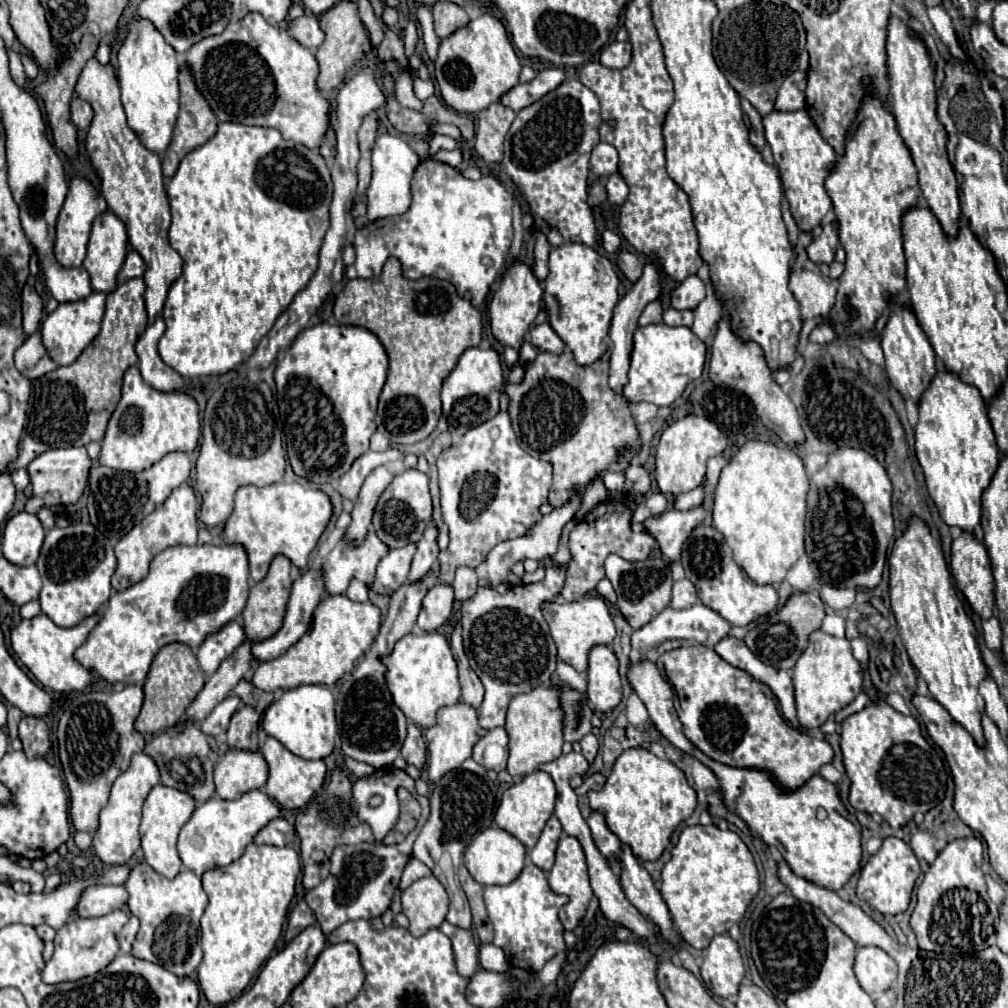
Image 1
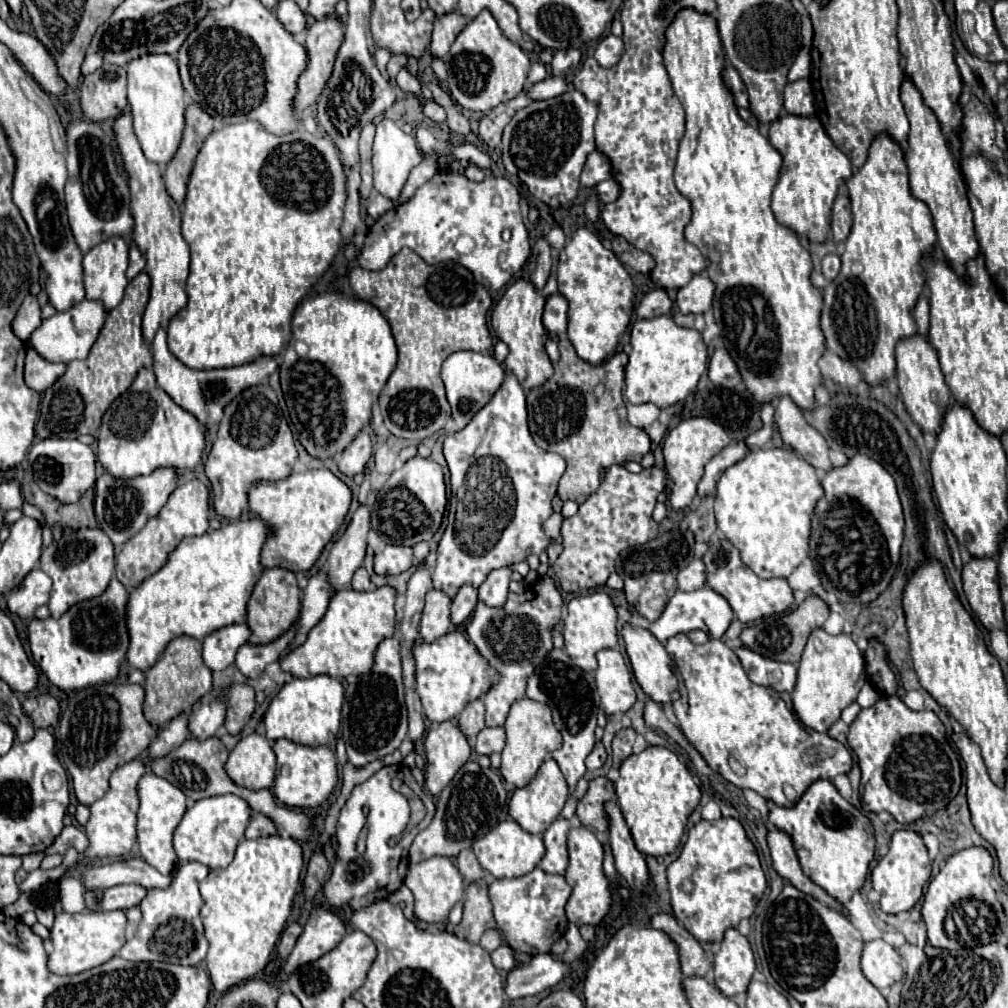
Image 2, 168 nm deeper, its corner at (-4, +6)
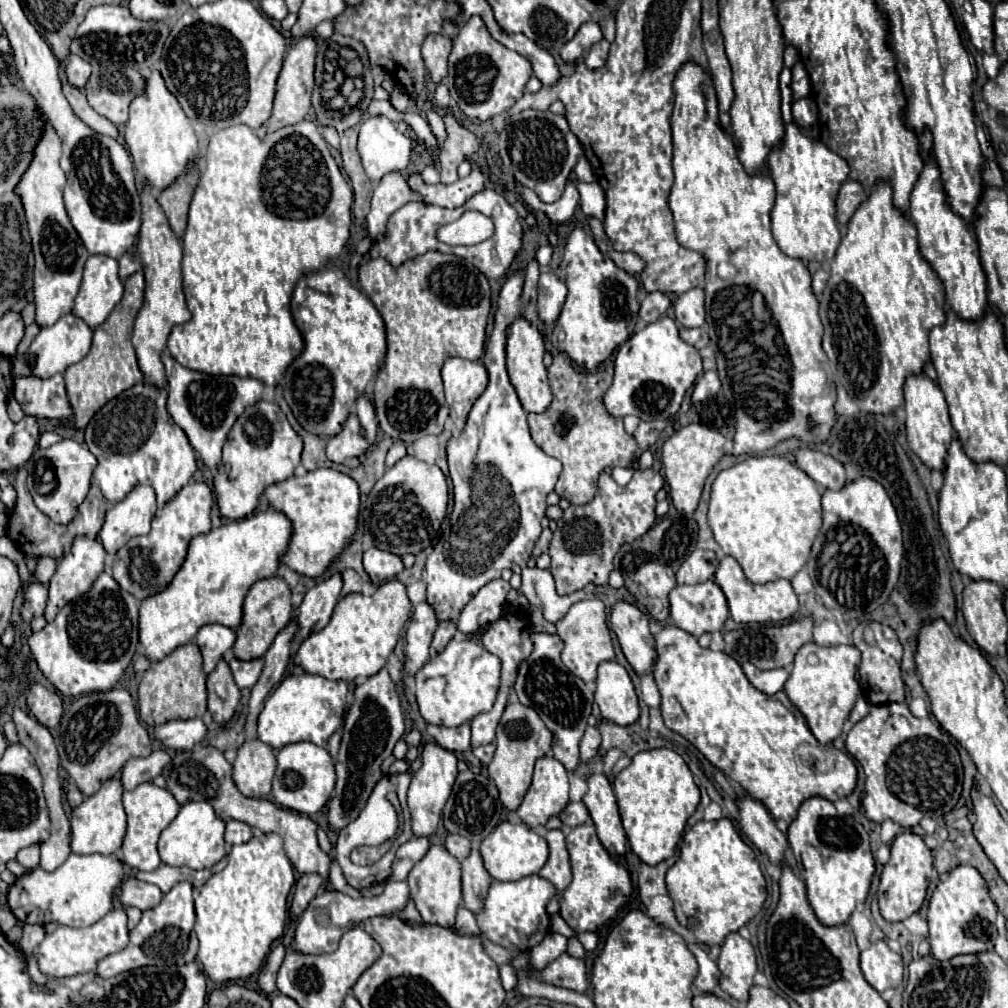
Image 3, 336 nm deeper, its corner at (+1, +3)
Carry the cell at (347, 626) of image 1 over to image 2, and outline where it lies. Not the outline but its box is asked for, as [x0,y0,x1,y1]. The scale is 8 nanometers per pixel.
[280,587,396,679]

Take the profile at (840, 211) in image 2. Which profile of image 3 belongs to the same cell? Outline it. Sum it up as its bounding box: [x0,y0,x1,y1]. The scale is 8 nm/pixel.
[837,180,867,226]

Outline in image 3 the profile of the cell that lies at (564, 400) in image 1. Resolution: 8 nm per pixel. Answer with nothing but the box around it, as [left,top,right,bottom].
[529,354,641,504]

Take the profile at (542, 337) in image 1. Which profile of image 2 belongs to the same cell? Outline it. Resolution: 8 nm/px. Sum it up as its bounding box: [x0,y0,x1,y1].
[542,293,568,333]

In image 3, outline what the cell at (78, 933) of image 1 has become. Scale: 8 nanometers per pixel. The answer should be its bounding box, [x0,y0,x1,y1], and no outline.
[37,908,129,978]

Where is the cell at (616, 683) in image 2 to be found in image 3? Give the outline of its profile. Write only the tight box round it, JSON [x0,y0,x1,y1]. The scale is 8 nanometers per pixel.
[594,662,639,726]

